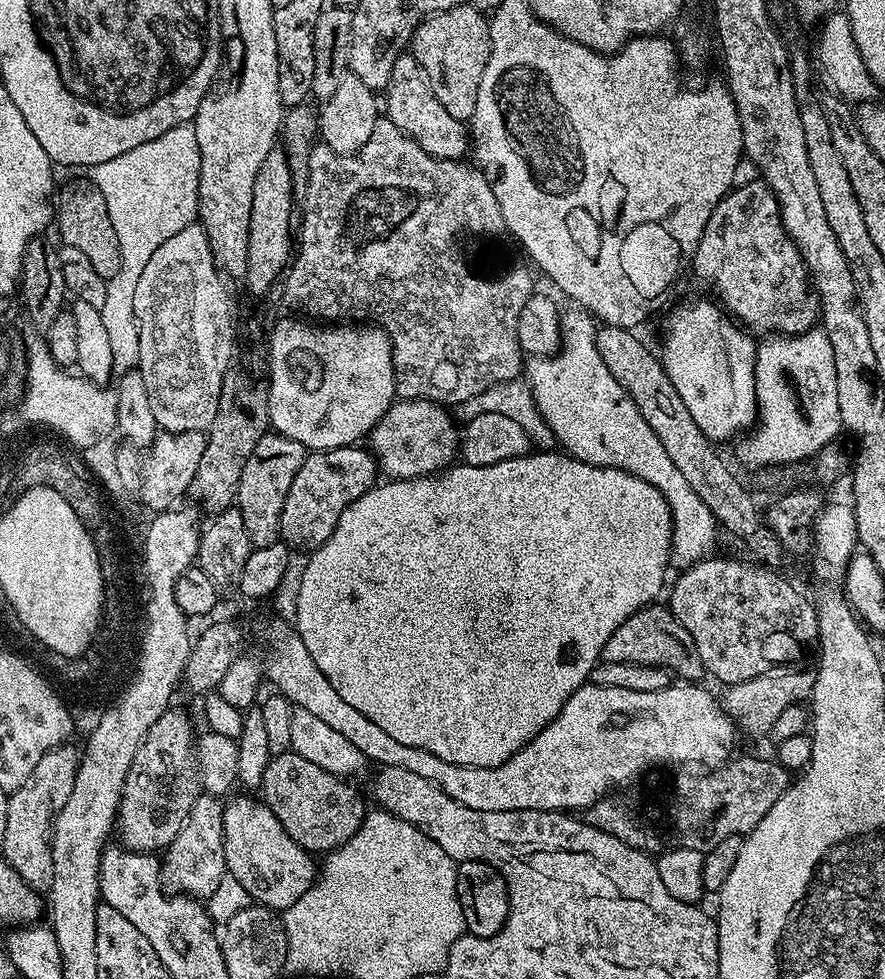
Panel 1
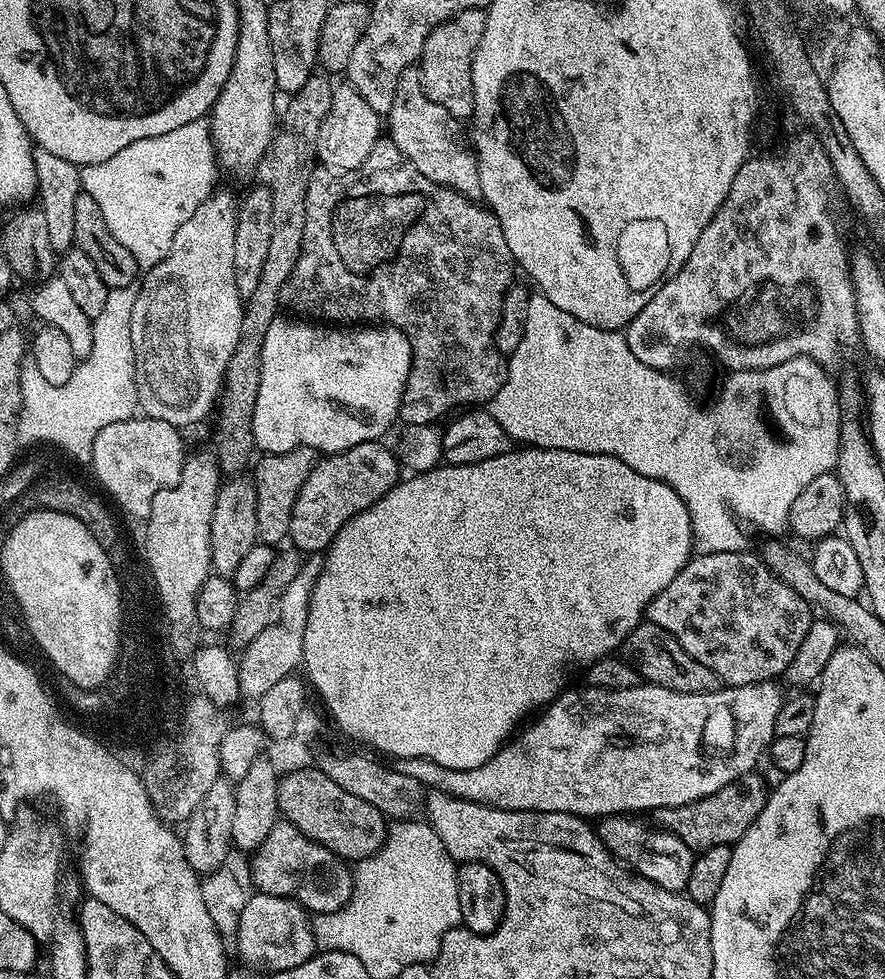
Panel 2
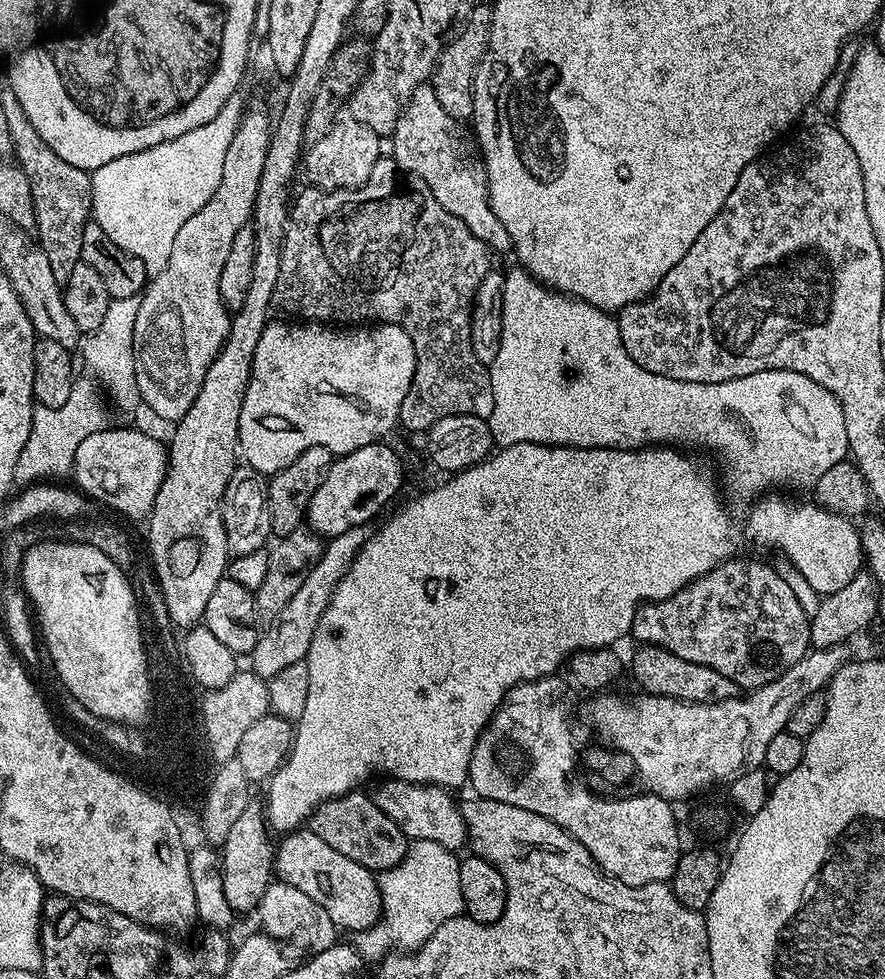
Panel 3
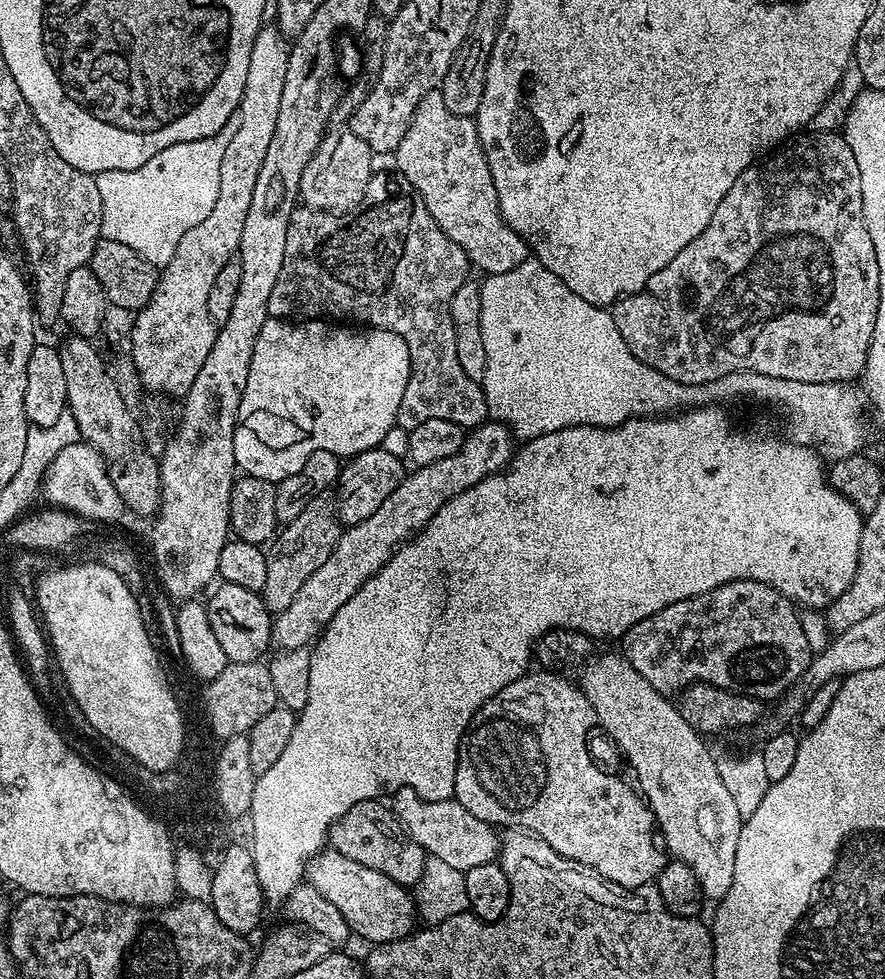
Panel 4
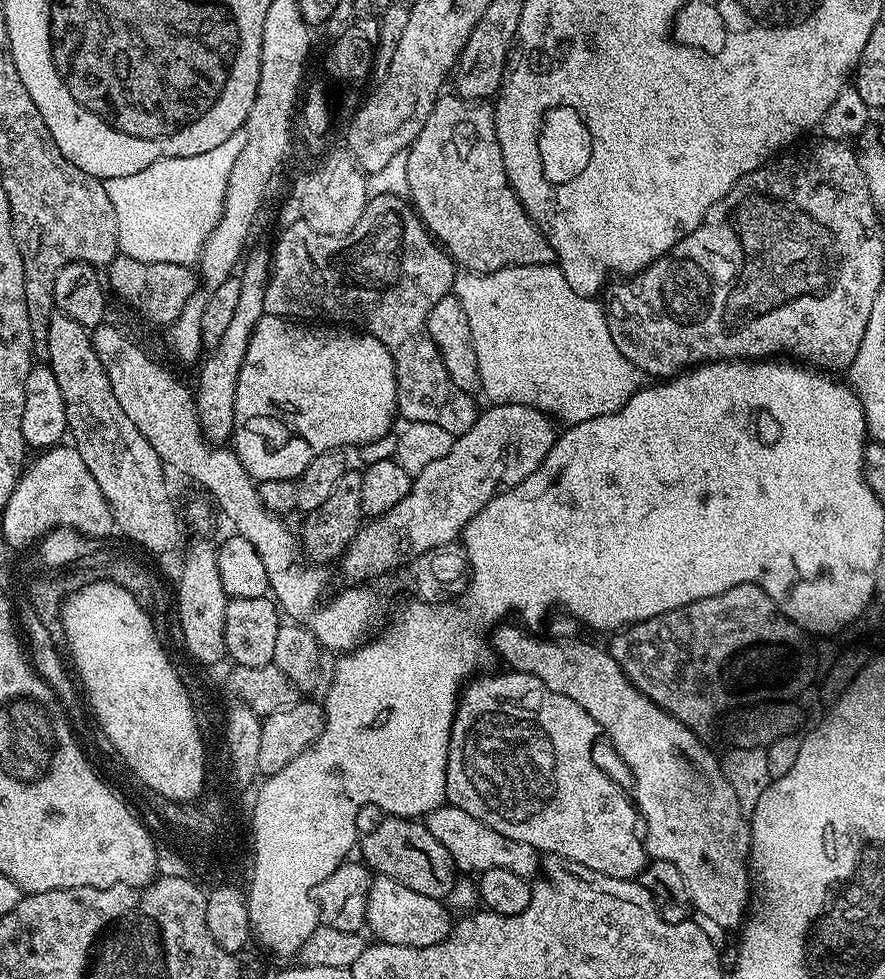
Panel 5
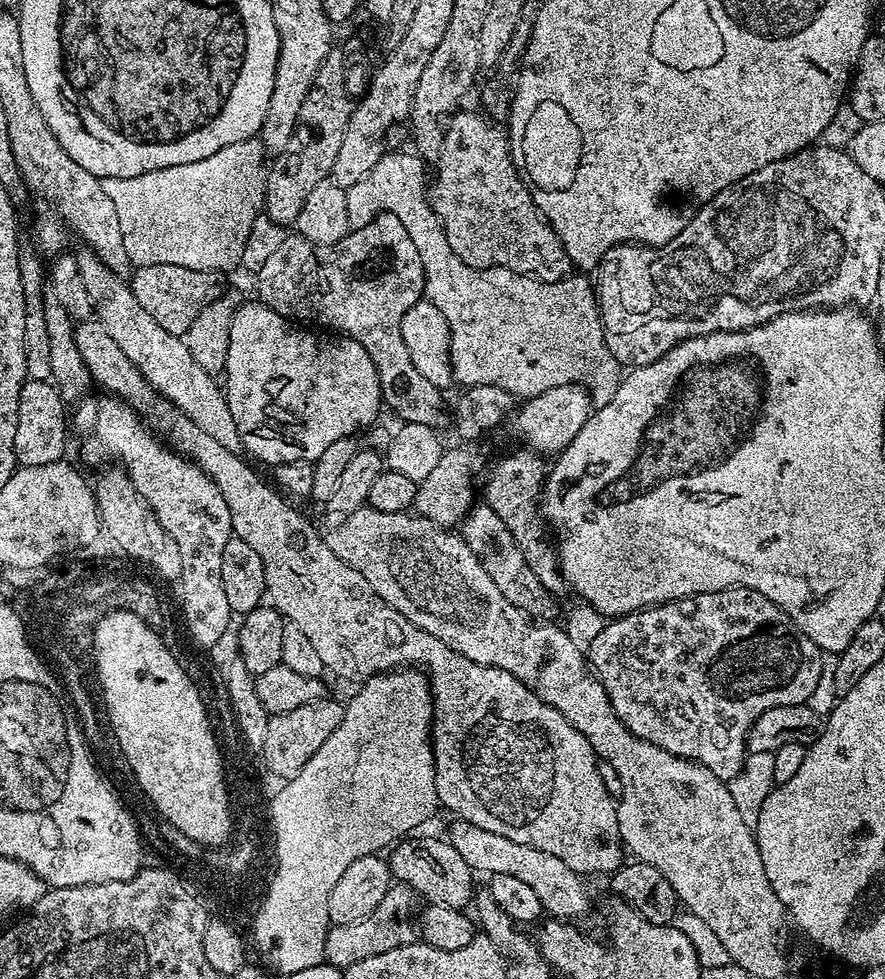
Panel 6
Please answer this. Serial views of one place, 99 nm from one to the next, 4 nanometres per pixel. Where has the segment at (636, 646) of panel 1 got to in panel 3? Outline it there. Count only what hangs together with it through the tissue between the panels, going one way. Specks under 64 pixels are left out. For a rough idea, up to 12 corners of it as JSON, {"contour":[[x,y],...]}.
{"contour":[[653,644],[632,656],[650,696],[687,704],[735,700],[742,689],[710,666]]}

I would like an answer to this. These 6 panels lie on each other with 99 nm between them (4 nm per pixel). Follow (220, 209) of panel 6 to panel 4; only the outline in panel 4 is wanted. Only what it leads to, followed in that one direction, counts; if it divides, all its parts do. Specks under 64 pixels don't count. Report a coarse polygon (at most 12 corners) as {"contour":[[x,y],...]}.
{"contour":[[229,122],[95,173],[103,239],[171,262],[218,202]]}

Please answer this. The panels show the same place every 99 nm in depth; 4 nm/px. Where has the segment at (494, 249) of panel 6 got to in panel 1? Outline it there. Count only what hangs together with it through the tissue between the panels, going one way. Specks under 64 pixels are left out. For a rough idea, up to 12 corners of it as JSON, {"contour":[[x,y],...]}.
{"contour":[[411,54],[396,61],[386,119],[435,160],[470,152],[465,121],[434,98]]}

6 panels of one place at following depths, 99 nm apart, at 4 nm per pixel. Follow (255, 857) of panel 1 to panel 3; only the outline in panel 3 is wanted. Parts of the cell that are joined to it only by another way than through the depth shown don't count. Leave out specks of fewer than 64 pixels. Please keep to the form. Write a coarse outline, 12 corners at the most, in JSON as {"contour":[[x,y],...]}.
{"contour":[[293,830],[274,872],[337,929],[380,920],[377,873],[318,834]]}

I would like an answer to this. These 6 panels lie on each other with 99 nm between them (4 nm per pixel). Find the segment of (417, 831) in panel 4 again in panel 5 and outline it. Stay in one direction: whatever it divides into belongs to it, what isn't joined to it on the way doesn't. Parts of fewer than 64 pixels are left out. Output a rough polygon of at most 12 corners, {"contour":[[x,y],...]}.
{"contour":[[455,806],[428,813],[461,873],[505,868],[532,878],[536,849]]}

